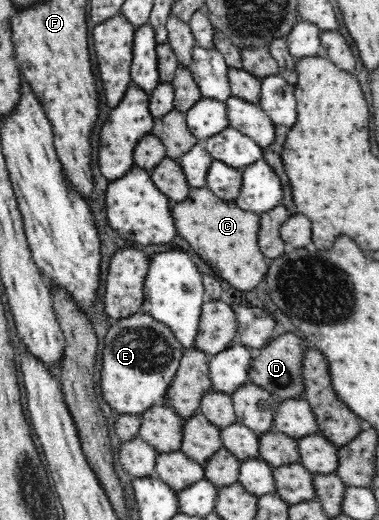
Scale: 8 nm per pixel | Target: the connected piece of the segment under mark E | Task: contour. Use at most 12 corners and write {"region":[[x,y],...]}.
{"region":[[147,313],[111,321],[103,400],[120,414],[166,405],[183,348]]}

